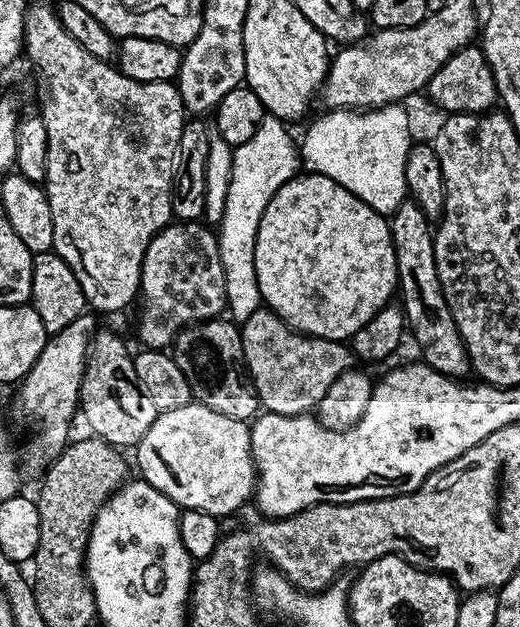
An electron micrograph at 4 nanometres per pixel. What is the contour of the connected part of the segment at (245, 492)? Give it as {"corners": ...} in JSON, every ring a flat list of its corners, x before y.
{"corners":[[192,404,187,407,175,407,175,411,163,411,158,413,155,423,151,423,151,427,147,427,147,431,143,435,143,439,135,446,137,453,137,469,140,480,151,483,151,487,155,487,159,491,163,491,163,495,171,498,176,505,182,510,194,509,195,511,209,513,218,519,225,519,228,513,233,513,236,509,241,509,245,505,245,500,252,498,255,493,257,483,257,468,253,465,253,452,251,451,251,439,249,438,249,425,239,419,231,419,227,415,219,415,219,411,211,411,211,407,206,405]]}

